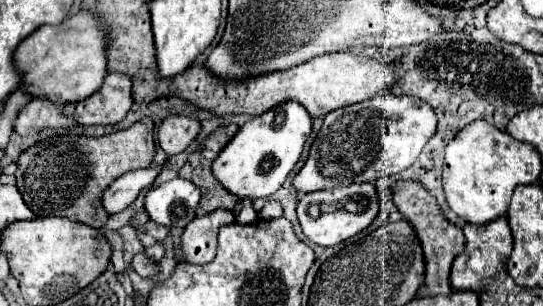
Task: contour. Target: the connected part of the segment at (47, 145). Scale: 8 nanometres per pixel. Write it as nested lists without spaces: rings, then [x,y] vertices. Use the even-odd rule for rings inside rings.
[[[145,118],[127,130],[99,138],[77,136],[77,150],[87,160],[75,160],[75,136],[53,136],[27,148],[17,160],[17,188],[35,216],[61,216],[101,228],[109,218],[101,206],[103,190],[121,174],[149,166],[155,156],[153,120]]]

